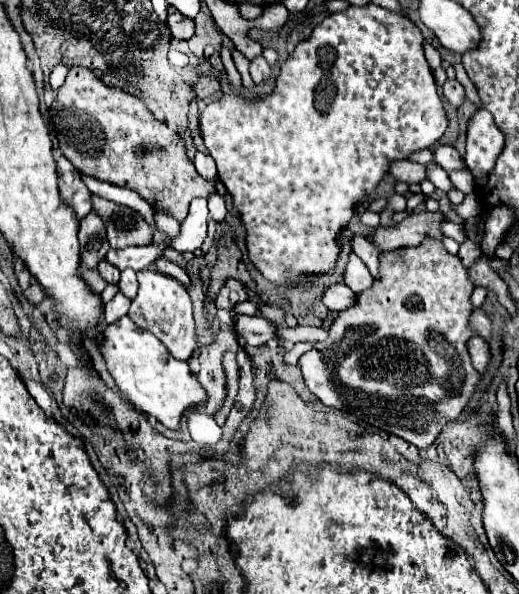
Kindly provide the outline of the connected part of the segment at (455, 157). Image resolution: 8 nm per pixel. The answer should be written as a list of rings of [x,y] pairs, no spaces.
[[[437,146],[433,150],[435,154],[435,162],[445,170],[445,172],[453,172],[453,170],[459,170],[459,168],[465,168],[459,152],[453,148],[453,146]]]

